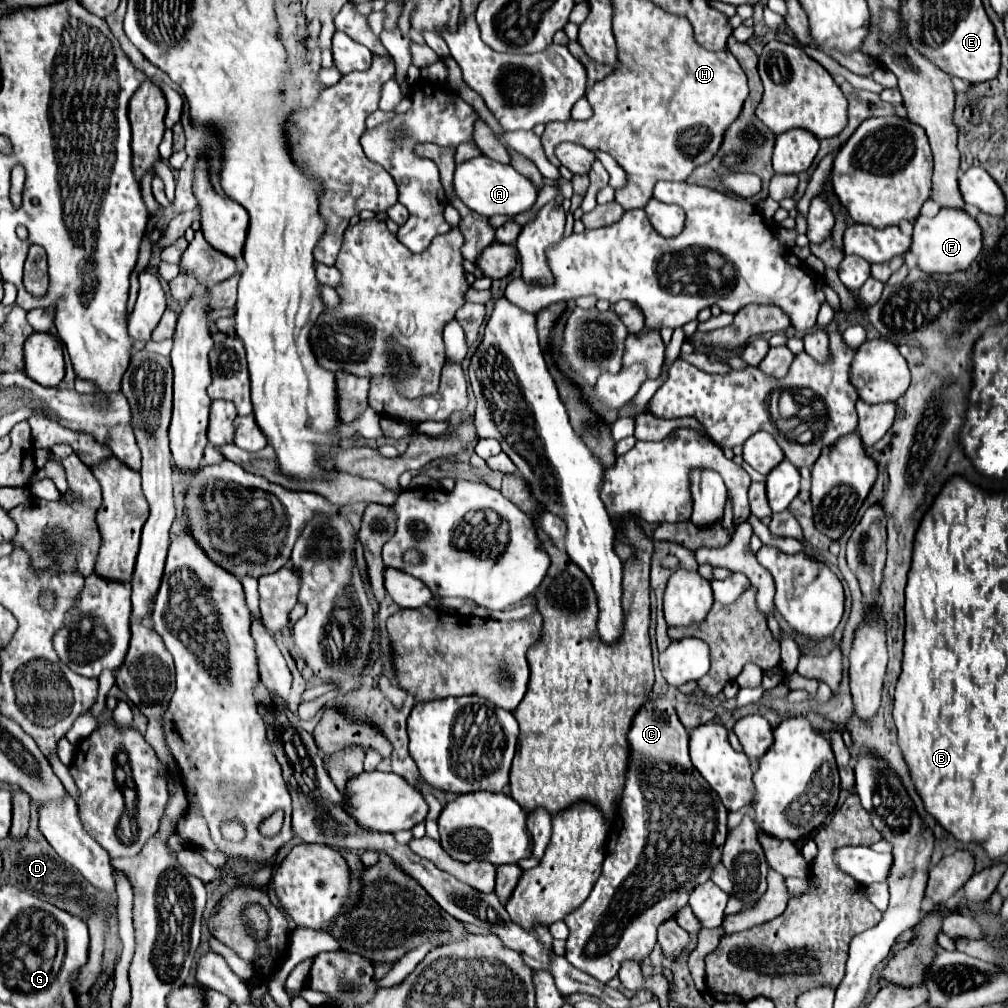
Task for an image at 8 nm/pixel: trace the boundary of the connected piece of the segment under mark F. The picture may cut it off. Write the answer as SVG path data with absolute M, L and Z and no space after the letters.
M941 209L935 217L917 217L915 227L913 227L913 243L911 243L911 253L917 257L917 265L925 273L955 273L967 269L979 255L981 251L981 227L977 225L975 217L969 215L967 211L959 209Z

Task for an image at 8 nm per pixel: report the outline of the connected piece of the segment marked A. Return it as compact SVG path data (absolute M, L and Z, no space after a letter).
M479 155L475 159L469 159L469 161L463 161L461 165L457 165L455 175L453 175L453 193L471 211L475 211L483 217L493 217L493 215L515 217L517 213L529 211L537 199L537 189L533 187L533 183L527 177L517 173L511 165L493 161L487 155Z

